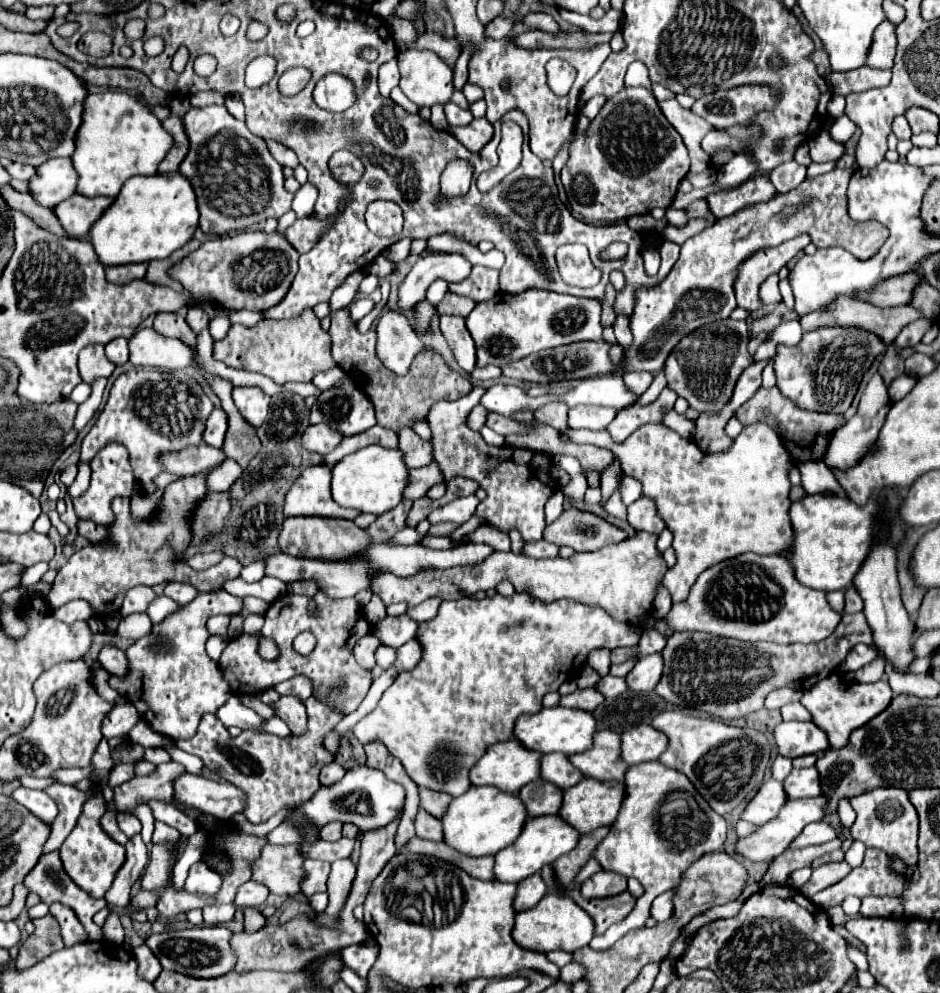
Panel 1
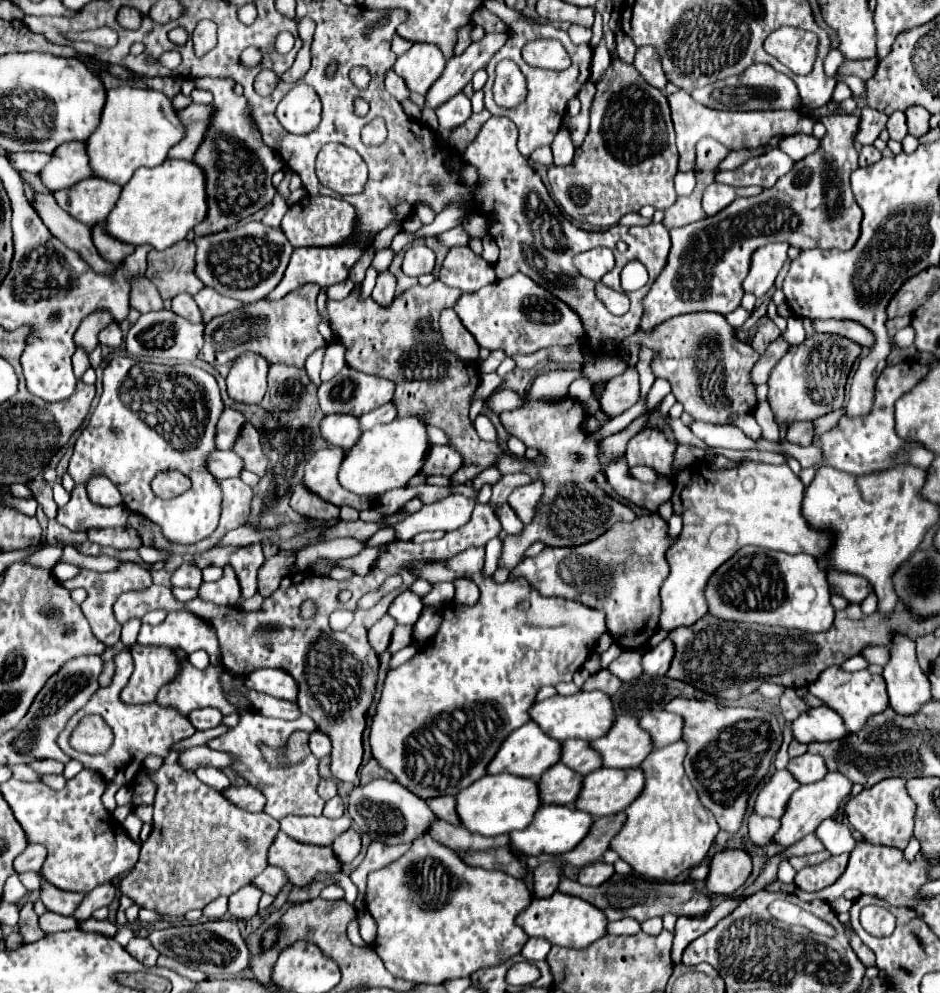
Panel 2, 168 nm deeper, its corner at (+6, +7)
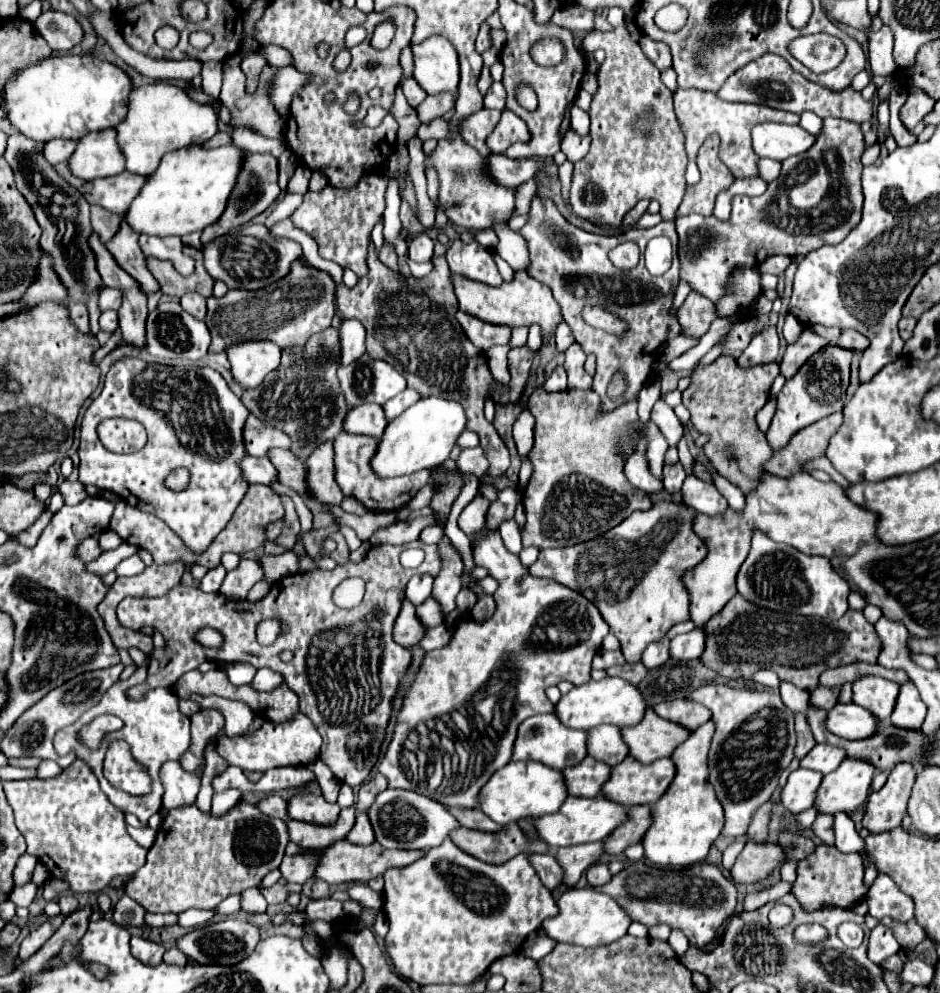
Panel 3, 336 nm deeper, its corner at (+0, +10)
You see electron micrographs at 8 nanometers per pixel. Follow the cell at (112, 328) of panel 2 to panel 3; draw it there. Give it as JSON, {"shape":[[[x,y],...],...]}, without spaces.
{"shape":[[[102,312],[100,316],[100,328],[104,332],[116,332],[118,330],[118,314],[116,312]]]}

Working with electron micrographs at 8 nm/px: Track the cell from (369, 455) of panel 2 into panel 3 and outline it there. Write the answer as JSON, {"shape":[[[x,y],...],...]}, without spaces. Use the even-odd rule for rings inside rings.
{"shape":[[[436,396],[422,398],[414,406],[404,410],[398,418],[388,422],[380,438],[380,444],[376,446],[376,452],[370,458],[370,468],[378,478],[396,478],[414,474],[424,468],[440,466],[454,448],[454,442],[458,434],[464,430],[464,424],[464,410],[460,410],[456,402]],[[408,422],[414,422],[414,426],[410,426]]]}

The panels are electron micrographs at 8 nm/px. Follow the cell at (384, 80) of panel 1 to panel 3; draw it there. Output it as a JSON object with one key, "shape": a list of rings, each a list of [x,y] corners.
{"shape":[[[406,78],[404,84],[402,84],[402,92],[406,96],[406,100],[412,104],[412,106],[418,106],[424,98],[426,98],[426,92],[416,84],[414,78]]]}

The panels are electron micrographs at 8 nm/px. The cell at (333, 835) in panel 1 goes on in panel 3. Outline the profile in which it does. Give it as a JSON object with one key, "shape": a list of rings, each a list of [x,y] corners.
{"shape":[[[342,784],[342,788],[340,788],[340,796],[338,796],[336,804],[338,804],[340,808],[350,808],[350,806],[354,806],[354,790],[352,790],[350,786]]]}

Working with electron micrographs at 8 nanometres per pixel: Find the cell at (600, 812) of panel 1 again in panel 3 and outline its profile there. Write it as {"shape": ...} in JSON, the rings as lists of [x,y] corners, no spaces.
{"shape":[[[626,758],[612,766],[610,778],[602,788],[602,796],[622,804],[626,808],[636,804],[652,804],[660,798],[672,782],[674,768],[670,758],[660,758],[652,764],[640,764],[634,758]]]}

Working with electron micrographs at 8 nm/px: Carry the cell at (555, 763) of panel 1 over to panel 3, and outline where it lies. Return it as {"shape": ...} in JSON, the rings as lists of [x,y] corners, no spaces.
{"shape":[[[604,724],[604,726],[596,726],[588,730],[588,738],[586,738],[588,756],[608,766],[614,766],[628,756],[626,750],[628,748],[622,744],[620,728],[612,728],[610,724]]]}

